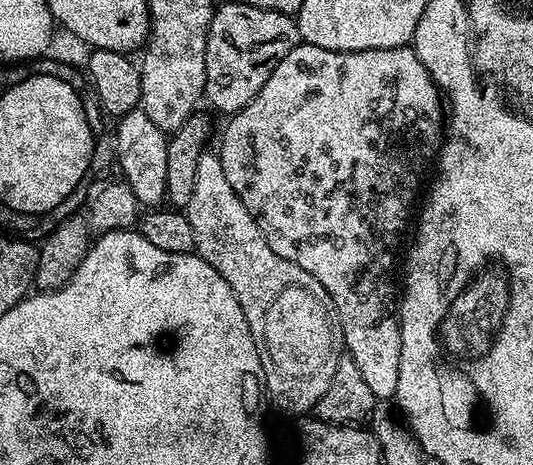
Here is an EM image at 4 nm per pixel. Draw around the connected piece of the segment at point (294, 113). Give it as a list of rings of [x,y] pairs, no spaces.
[[[301,42],[270,73],[266,85],[258,89],[258,93],[235,115],[227,120],[224,136],[220,139],[218,154],[222,161],[222,169],[226,169],[226,181],[230,181],[234,193],[246,205],[246,209],[254,217],[258,229],[266,237],[270,249],[278,253],[278,257],[286,257],[286,261],[294,261],[334,301],[338,309],[340,324],[344,330],[344,346],[346,353],[358,365],[362,378],[370,393],[374,393],[377,401],[388,401],[395,396],[398,389],[398,365],[402,361],[402,333],[400,332],[400,316],[398,314],[398,283],[392,280],[392,274],[398,271],[396,250],[400,247],[400,238],[408,227],[408,218],[412,215],[412,206],[416,203],[416,194],[420,191],[420,182],[424,179],[424,170],[428,162],[439,156],[440,148],[446,138],[446,107],[442,102],[442,92],[430,77],[426,65],[416,56],[411,46],[398,48],[366,49],[365,51],[331,51],[318,48],[316,45]]]

